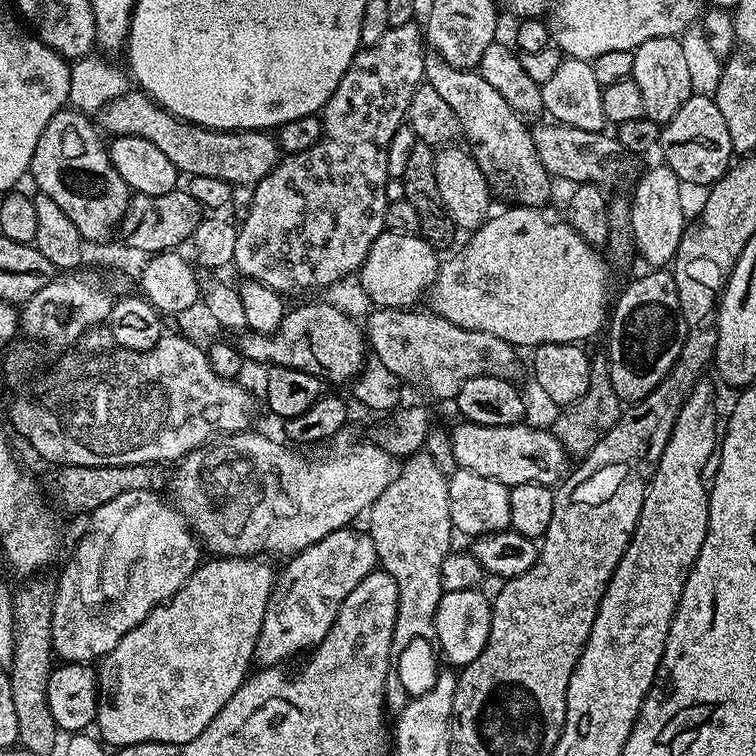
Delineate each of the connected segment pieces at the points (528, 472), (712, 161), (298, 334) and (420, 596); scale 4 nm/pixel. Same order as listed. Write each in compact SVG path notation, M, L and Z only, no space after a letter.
M460 422L450 433L458 468L474 470L474 474L482 474L482 478L494 478L494 482L502 482L509 489L519 484L555 486L564 479L570 468L567 450L547 428L535 428L525 422L510 426Z
M693 95L670 118L670 122L660 130L658 152L661 152L663 163L680 180L681 185L704 184L711 186L728 172L734 160L730 129L722 119L722 110L718 110L712 96Z
M300 304L297 308L289 307L285 311L282 322L273 332L245 331L239 337L238 347L245 361L263 366L286 366L294 370L306 370L310 374L323 378L329 385L344 384L355 381L356 377L364 371L366 359L366 336L356 326L355 322L340 308L332 304Z
M417 452L407 457L399 467L397 476L372 503L366 514L366 530L370 534L377 552L378 564L394 578L398 586L398 615L391 639L390 658L396 661L407 645L416 638L433 641L436 637L436 614L438 602L443 596L441 586L442 561L452 551L454 529L449 518L448 479L438 470L434 460L425 452Z

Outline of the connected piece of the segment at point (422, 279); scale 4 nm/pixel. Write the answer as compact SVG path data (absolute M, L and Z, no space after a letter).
M385 230L378 238L374 238L374 246L370 246L370 254L366 254L366 262L360 268L361 290L373 300L376 308L411 309L419 305L416 303L419 300L421 303L422 297L432 287L441 266L432 248L435 247L423 235L407 236Z

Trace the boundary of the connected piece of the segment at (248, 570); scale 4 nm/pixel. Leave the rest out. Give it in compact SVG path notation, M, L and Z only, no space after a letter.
M221 556L205 559L171 598L159 604L145 620L134 626L134 630L124 635L122 642L118 642L118 646L114 646L110 654L103 656L98 664L98 695L94 728L105 745L119 750L131 744L185 744L198 738L198 734L202 734L202 730L206 730L206 726L214 722L222 706L226 706L226 702L230 702L230 698L234 698L236 691L244 685L253 667L258 634L262 630L262 618L266 618L267 602L271 598L272 588L277 580L277 573L274 570L272 572L271 566L267 563L271 564L267 559L258 556Z

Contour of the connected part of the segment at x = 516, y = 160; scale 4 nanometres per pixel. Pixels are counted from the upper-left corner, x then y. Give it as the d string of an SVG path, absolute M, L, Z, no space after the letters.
M429 51L424 58L423 83L434 86L434 90L448 103L450 110L454 110L460 123L461 133L466 140L468 136L467 147L476 157L478 166L484 171L484 177L488 179L488 183L497 197L505 196L513 205L530 208L539 208L551 201L553 177L548 175L548 171L544 169L534 150L532 132L525 117L513 110L510 102L506 102L506 98L502 98L502 94L498 94L498 90L494 90L494 86L490 86L490 82L486 82L486 78L482 78L479 71L471 68L455 68L450 66L450 62L446 62L437 52Z

